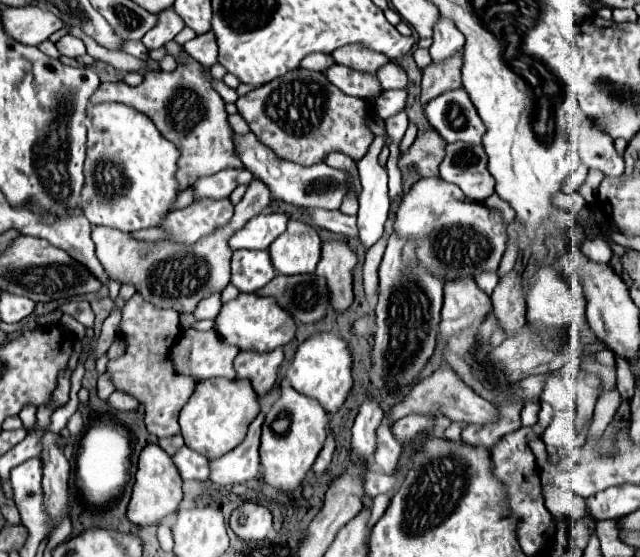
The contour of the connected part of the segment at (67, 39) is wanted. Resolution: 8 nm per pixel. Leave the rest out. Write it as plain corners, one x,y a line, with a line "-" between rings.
71,34
63,36
55,46
57,46
57,50
59,50
61,56
75,58
75,56
83,56
83,54
85,54
85,44
83,44
83,40
79,40
79,38
71,36

